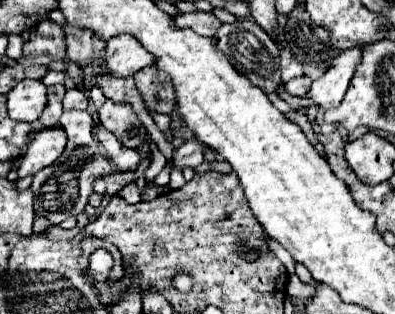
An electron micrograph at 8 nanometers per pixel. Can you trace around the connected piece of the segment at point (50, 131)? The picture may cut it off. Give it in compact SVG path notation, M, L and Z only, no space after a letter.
M41 128L39 132L35 132L23 156L19 176L23 178L27 174L35 174L41 168L49 166L51 162L55 162L65 150L65 144L67 144L67 136L63 128Z

